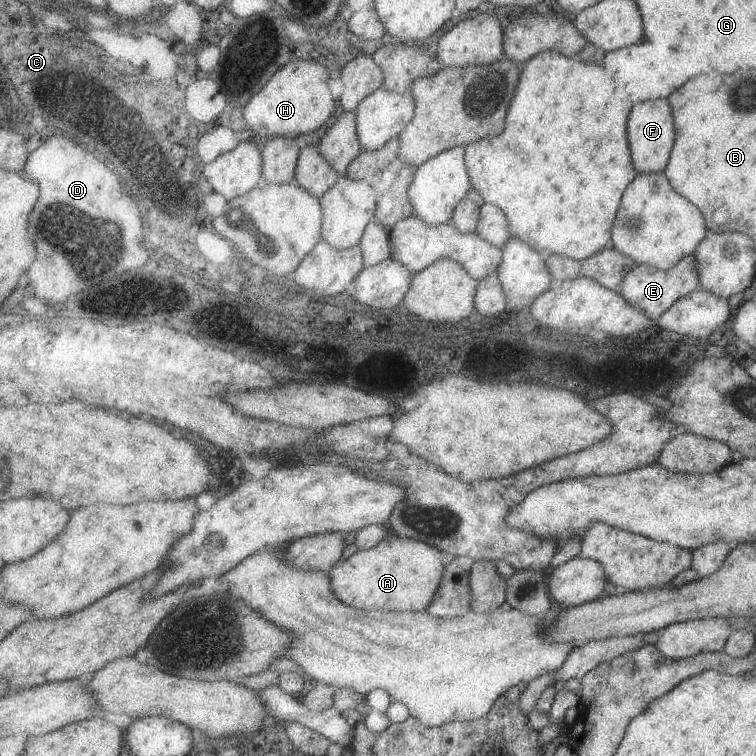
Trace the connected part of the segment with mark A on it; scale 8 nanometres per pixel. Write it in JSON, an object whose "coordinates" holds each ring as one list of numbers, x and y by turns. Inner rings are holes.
{"coordinates":[[389,532,375,548,357,550,329,575,335,594,346,605,368,611,426,612,442,587,450,559,436,546]]}

